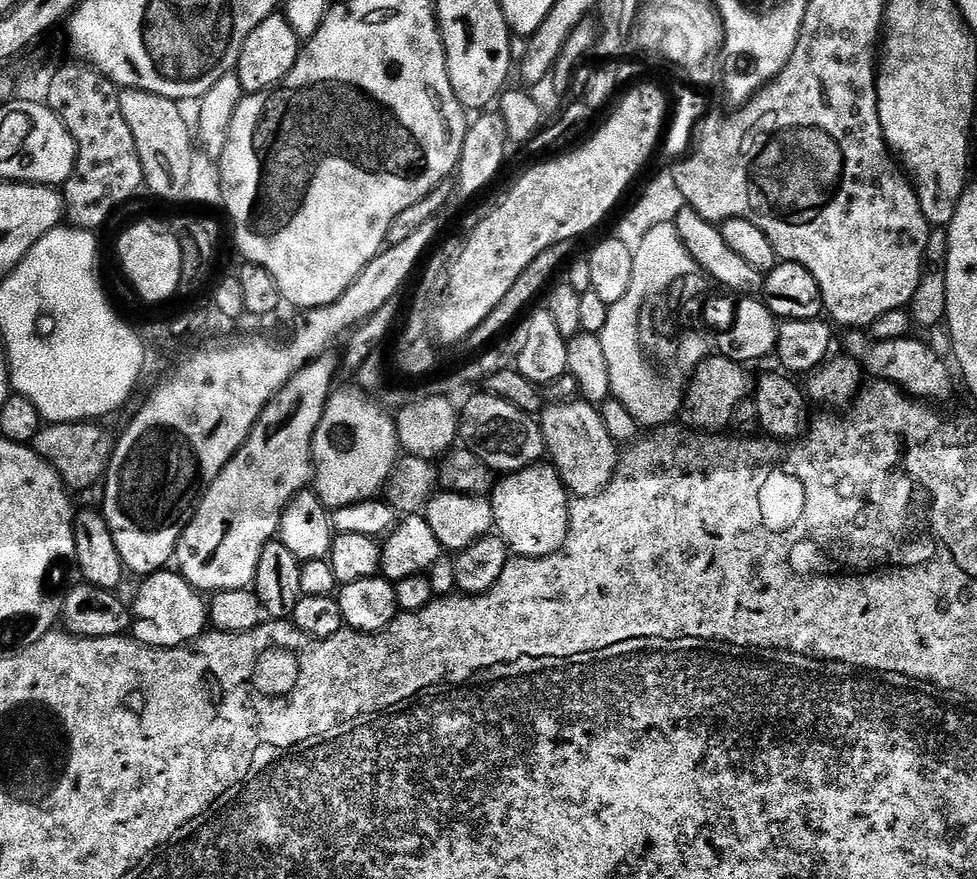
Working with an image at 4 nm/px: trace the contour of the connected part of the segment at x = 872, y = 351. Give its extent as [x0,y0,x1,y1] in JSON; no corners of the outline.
[843,330,952,402]

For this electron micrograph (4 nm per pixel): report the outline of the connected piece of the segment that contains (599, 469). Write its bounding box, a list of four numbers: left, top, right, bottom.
[539,398,618,497]

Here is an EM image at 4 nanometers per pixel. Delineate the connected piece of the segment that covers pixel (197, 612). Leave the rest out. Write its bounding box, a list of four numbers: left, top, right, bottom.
[130,571,210,648]

